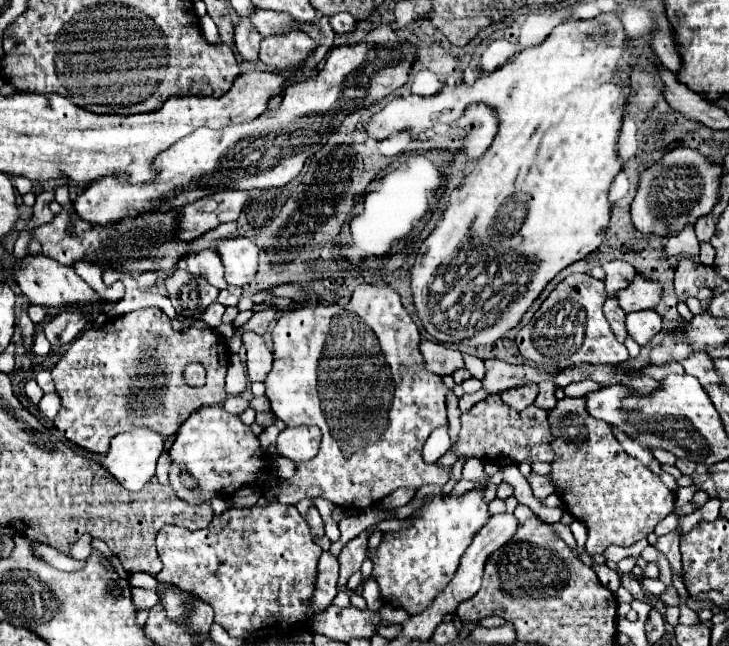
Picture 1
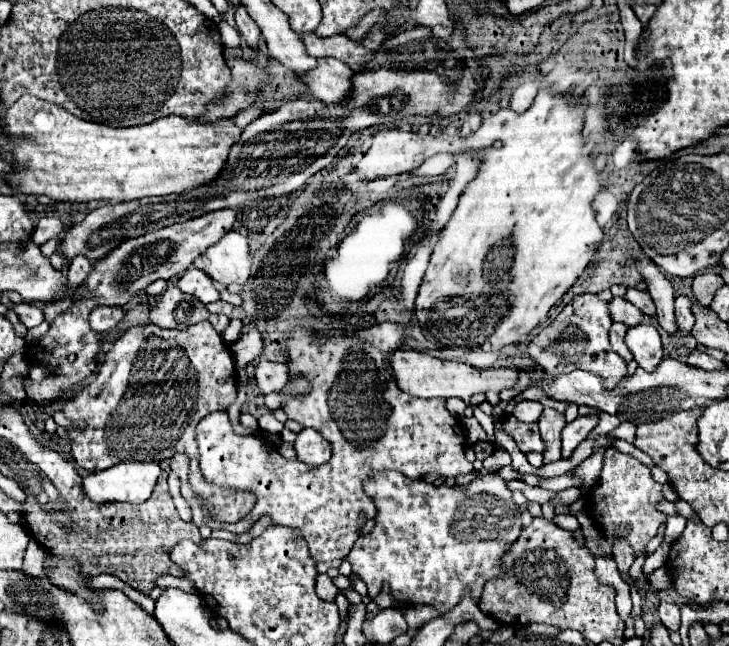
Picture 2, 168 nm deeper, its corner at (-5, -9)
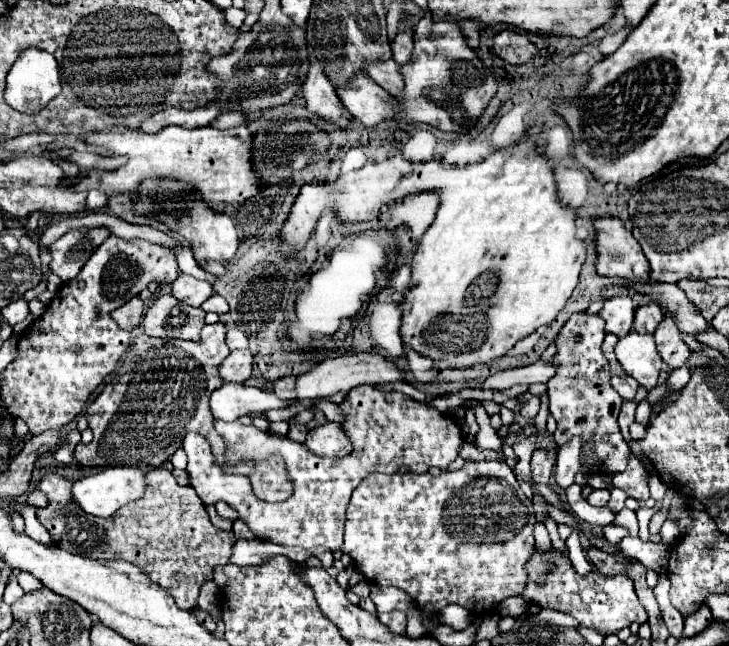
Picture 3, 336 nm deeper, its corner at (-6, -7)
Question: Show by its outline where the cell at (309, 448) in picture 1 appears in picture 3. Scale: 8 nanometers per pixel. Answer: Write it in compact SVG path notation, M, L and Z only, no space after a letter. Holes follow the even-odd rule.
M326 422L308 432L304 446L322 458L336 458L350 454L350 442L346 440L340 424Z

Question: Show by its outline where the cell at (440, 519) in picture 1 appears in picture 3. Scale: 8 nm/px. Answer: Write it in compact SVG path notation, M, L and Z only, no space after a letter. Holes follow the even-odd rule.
M466 460L464 468L456 472L442 472L440 476L432 474L380 474L380 472L370 472L354 490L348 512L346 512L346 532L344 532L344 544L342 552L348 554L356 566L358 572L362 572L372 584L376 586L396 586L404 592L408 592L422 610L426 612L440 612L448 604L458 604L472 614L482 614L488 610L496 610L496 606L510 596L518 596L522 588L526 586L526 570L524 564L530 558L530 552L534 552L534 536L532 536L532 526L536 522L536 514L532 508L532 500L524 496L520 490L520 484L512 472L512 468L506 462L498 460L484 460L484 462L470 462Z

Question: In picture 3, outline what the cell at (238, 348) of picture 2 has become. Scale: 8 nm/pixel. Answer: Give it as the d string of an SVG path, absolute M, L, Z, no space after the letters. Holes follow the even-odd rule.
M232 350L220 366L220 376L224 382L246 382L250 374L252 374L250 350Z

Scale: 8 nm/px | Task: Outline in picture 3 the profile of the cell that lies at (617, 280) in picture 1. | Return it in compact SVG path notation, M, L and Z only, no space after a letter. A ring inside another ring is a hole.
M646 304L636 308L636 318L634 318L634 330L636 332L654 332L654 328L658 326L658 320L662 320L664 312L660 310L658 304Z

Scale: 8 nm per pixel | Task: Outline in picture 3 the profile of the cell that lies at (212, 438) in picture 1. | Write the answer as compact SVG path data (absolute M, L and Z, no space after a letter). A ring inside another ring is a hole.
M370 384L366 386L356 386L352 390L348 390L346 398L342 404L338 404L344 420L342 430L348 436L348 440L352 442L352 452L346 458L320 458L310 454L302 444L296 444L292 440L288 440L287 436L281 437L270 431L261 431L255 426L242 426L240 422L222 422L216 420L214 428L216 432L224 438L226 442L226 464L228 466L238 466L240 462L264 462L270 456L279 455L283 458L286 469L292 484L294 484L294 492L288 500L284 502L260 502L252 496L252 488L250 488L250 480L246 480L246 476L234 476L234 474L224 474L212 454L210 454L210 444L196 432L190 432L182 444L186 456L188 456L188 466L186 472L190 476L190 486L196 490L196 494L200 496L200 500L204 502L204 506L212 506L218 500L226 502L228 506L232 506L238 512L238 520L246 522L248 528L256 534L256 538L278 544L278 546L296 546L296 548L304 548L304 550L312 550L318 546L324 546L328 550L340 550L342 548L342 538L344 538L344 524L346 524L346 508L350 502L350 496L354 492L354 488L360 484L362 476L366 476L366 472L384 472L384 474L394 474L400 468L406 468L408 472L414 474L424 474L428 472L430 466L438 466L440 470L446 470L450 462L454 462L458 458L458 450L464 444L464 436L462 436L462 428L456 420L444 416L438 408L426 404L426 402L418 402L408 398L406 394L400 394L396 390L378 390Z

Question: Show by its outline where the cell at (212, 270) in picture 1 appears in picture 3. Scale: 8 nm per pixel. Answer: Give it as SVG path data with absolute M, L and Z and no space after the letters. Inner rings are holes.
M180 274L178 280L172 284L172 294L178 300L182 300L184 304L200 306L202 302L206 302L214 294L214 288L204 280L196 280L194 276Z

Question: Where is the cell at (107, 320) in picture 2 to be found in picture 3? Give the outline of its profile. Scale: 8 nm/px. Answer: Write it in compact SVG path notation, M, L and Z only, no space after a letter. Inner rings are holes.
M134 298L130 302L126 302L124 306L116 308L110 316L114 318L114 322L124 328L124 330L134 330L138 324L140 324L140 318L142 318L142 300L140 298Z

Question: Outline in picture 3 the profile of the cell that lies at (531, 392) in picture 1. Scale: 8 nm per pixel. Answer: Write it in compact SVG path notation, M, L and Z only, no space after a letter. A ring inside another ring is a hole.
M532 396L528 402L522 404L520 414L522 414L524 418L534 418L534 416L538 414L538 408L540 408L540 400L538 400L538 396Z

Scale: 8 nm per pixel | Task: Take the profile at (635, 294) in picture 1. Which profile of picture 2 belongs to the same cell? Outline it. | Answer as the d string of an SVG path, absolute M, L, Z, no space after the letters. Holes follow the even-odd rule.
M613 298L609 302L609 314L611 314L613 322L623 322L629 328L637 326L637 324L641 324L645 320L643 314L625 298Z

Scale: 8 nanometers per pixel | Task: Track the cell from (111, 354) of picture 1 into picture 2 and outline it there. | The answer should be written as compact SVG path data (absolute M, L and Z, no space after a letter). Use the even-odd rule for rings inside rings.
M201 321L187 330L163 330L159 326L147 324L139 328L129 328L107 352L105 362L99 368L99 374L91 378L91 384L85 386L81 394L63 402L63 414L71 420L85 420L85 430L71 430L71 454L75 462L89 470L107 470L117 462L127 460L165 460L175 456L177 452L187 452L191 456L189 478L191 488L199 498L213 504L213 518L223 522L237 522L241 516L253 510L257 498L245 490L225 490L221 486L213 486L201 478L201 468L197 462L197 434L195 426L205 414L215 410L229 408L237 398L235 386L235 364L231 352L221 338L221 334L211 326L209 321Z

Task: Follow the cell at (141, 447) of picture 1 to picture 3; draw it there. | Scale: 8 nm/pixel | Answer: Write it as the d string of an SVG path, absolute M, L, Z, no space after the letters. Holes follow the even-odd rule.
M112 466L112 468L104 468L96 474L90 474L82 480L78 480L72 488L72 496L84 512L100 516L100 518L108 518L118 508L140 500L144 496L144 490L146 490L146 470L126 468L126 466Z

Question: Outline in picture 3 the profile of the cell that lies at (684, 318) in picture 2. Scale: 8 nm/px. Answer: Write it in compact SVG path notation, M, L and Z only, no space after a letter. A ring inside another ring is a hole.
M666 314L664 320L658 324L654 332L654 340L658 346L658 352L662 360L668 364L668 368L680 368L686 358L690 356L690 348L682 340L682 332L678 328L678 320L674 314Z

